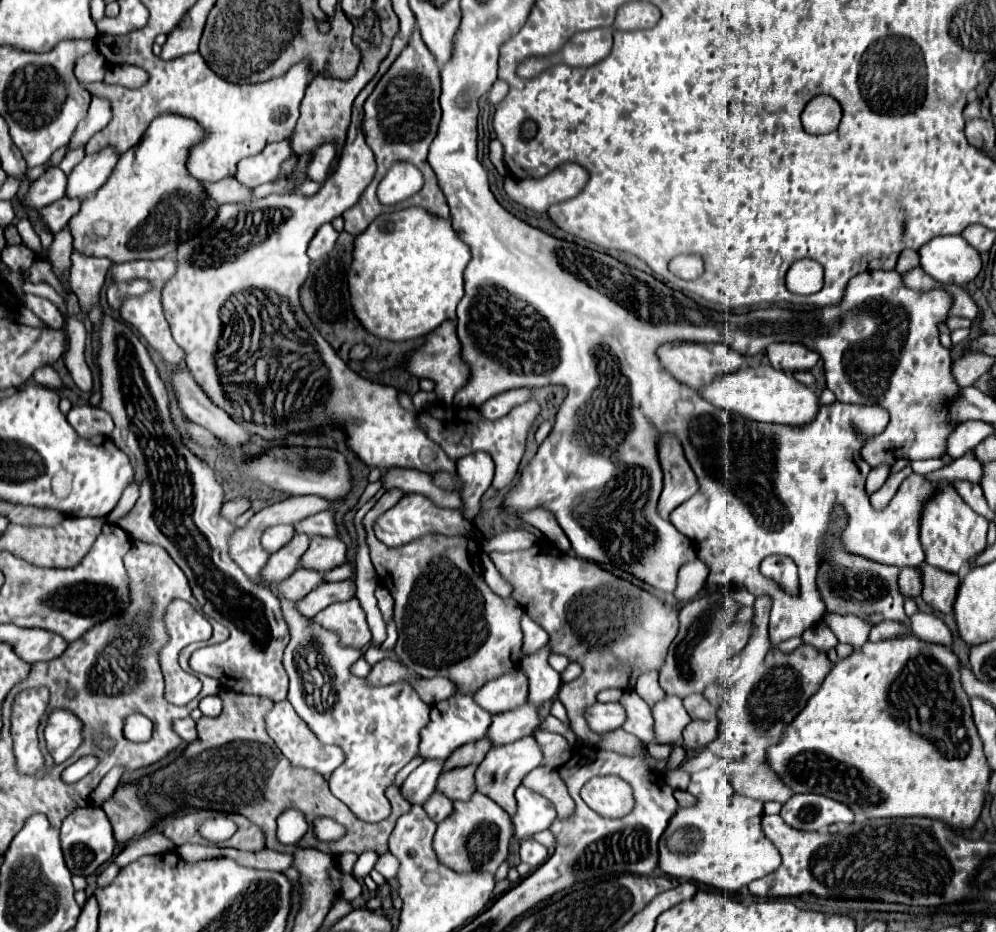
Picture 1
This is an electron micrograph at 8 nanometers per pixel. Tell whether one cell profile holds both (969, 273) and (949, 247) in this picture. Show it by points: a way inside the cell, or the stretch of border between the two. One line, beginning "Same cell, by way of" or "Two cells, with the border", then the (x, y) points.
Same cell, by way of (964, 257)

